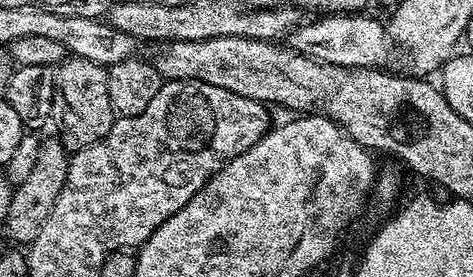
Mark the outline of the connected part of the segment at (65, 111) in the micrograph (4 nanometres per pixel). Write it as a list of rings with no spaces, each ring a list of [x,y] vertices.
[[[68,55],[55,68],[55,89],[51,120],[57,131],[57,138],[68,153],[74,154],[82,148],[93,146],[114,126],[117,117],[109,102],[107,68],[91,62],[88,58]]]

